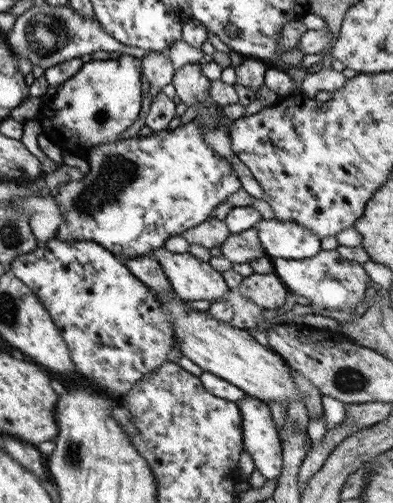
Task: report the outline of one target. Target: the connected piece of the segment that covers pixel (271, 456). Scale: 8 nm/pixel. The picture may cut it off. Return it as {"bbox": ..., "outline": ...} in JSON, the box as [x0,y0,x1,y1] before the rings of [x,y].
{"bbox":[236,395,282,480],"outline":[[[247,395],[238,400],[236,405],[241,415],[242,446],[251,456],[255,470],[266,480],[277,478],[282,467],[282,446],[268,406],[263,401]]]}

